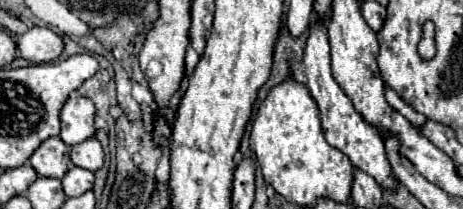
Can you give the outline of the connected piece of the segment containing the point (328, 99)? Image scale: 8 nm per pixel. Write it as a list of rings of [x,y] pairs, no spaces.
[[[322,20],[312,22],[308,44],[306,44],[306,50],[304,50],[304,66],[306,66],[306,78],[308,78],[310,94],[318,104],[322,130],[326,134],[328,144],[338,148],[340,152],[344,152],[350,158],[350,162],[358,170],[372,176],[382,190],[394,192],[398,188],[398,180],[392,174],[392,166],[388,162],[384,142],[382,142],[378,130],[374,126],[370,126],[354,110],[354,104],[350,102],[350,98],[346,98],[344,90],[338,86],[338,82],[334,82],[334,76],[330,74],[330,44],[328,44],[328,38],[326,38],[326,24]]]

